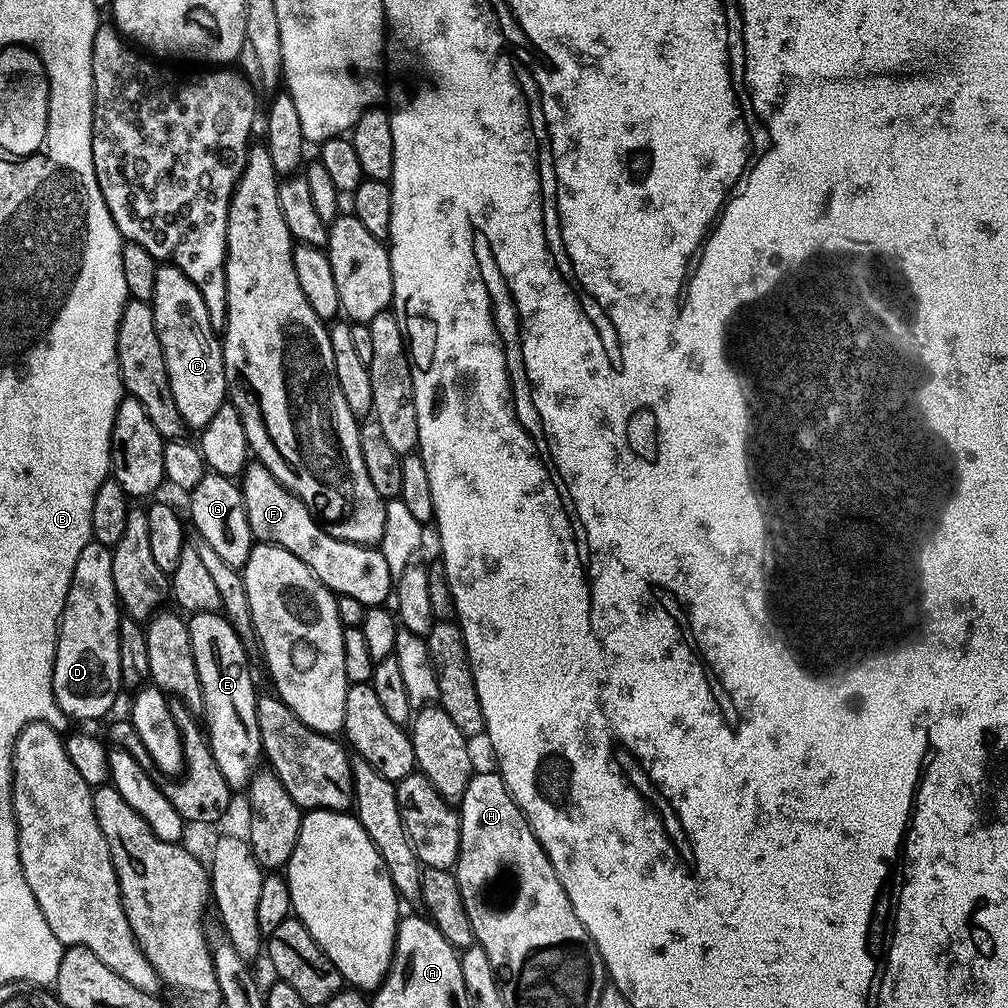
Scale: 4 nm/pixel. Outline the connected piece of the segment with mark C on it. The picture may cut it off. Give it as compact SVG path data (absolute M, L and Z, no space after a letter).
M170 262L161 263L156 269L150 303L154 330L158 330L158 342L162 342L162 358L166 362L166 378L170 378L174 406L178 406L178 414L182 414L189 429L205 428L228 395L224 349L218 329L210 322L210 314L206 314L206 302L202 302L198 286Z

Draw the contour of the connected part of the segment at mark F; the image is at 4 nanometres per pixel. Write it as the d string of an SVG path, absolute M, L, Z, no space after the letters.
M252 462L245 467L242 491L253 537L261 544L277 544L290 550L294 558L302 558L302 562L306 562L313 574L337 597L349 596L365 606L380 606L387 596L393 595L394 579L379 547L351 544L331 536L312 511L286 490L266 466Z

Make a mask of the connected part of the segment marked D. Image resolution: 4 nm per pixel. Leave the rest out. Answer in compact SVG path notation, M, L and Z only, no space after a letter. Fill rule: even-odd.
M95 542L82 546L82 554L78 554L74 578L66 594L64 612L60 616L52 671L54 698L64 715L73 721L96 720L116 704L116 695L122 691L118 666L118 626L121 619L122 609L114 590L111 548Z

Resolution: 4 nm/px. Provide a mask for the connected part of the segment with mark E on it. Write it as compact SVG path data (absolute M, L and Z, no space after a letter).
M193 612L187 617L187 622L194 666L198 666L198 678L202 682L202 724L206 729L207 749L230 788L247 789L249 780L261 767L262 749L256 713L258 689L248 669L245 641L220 612Z

